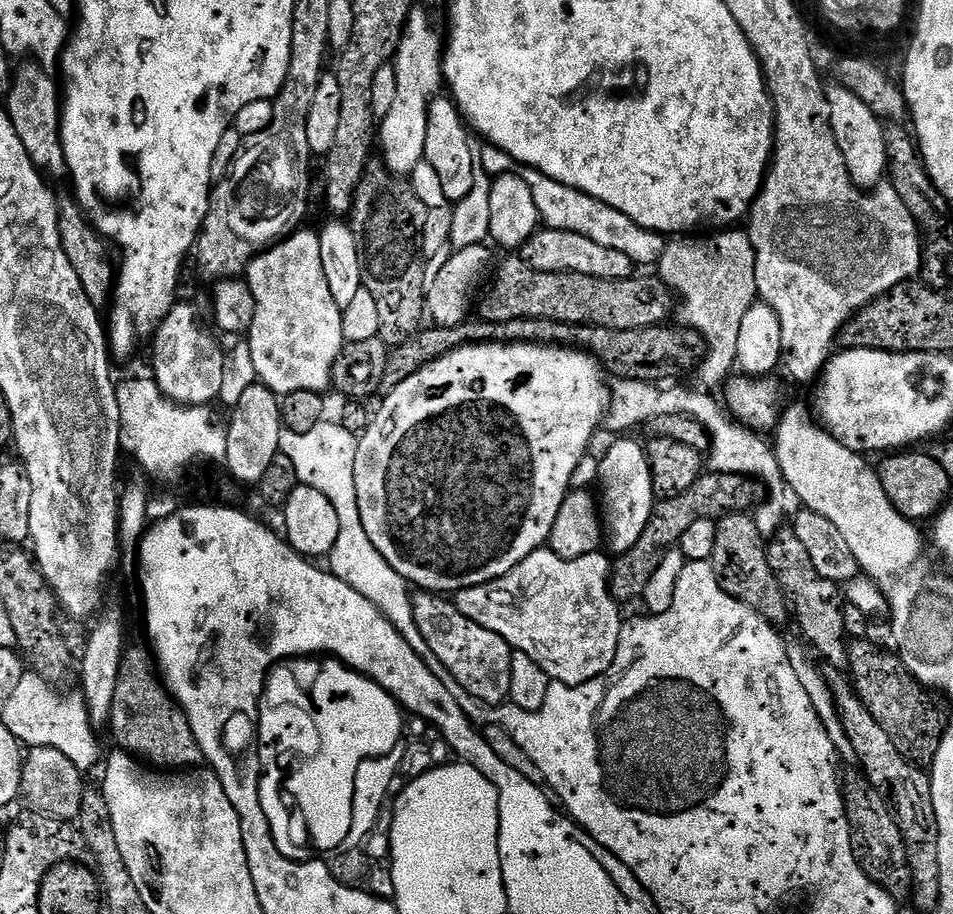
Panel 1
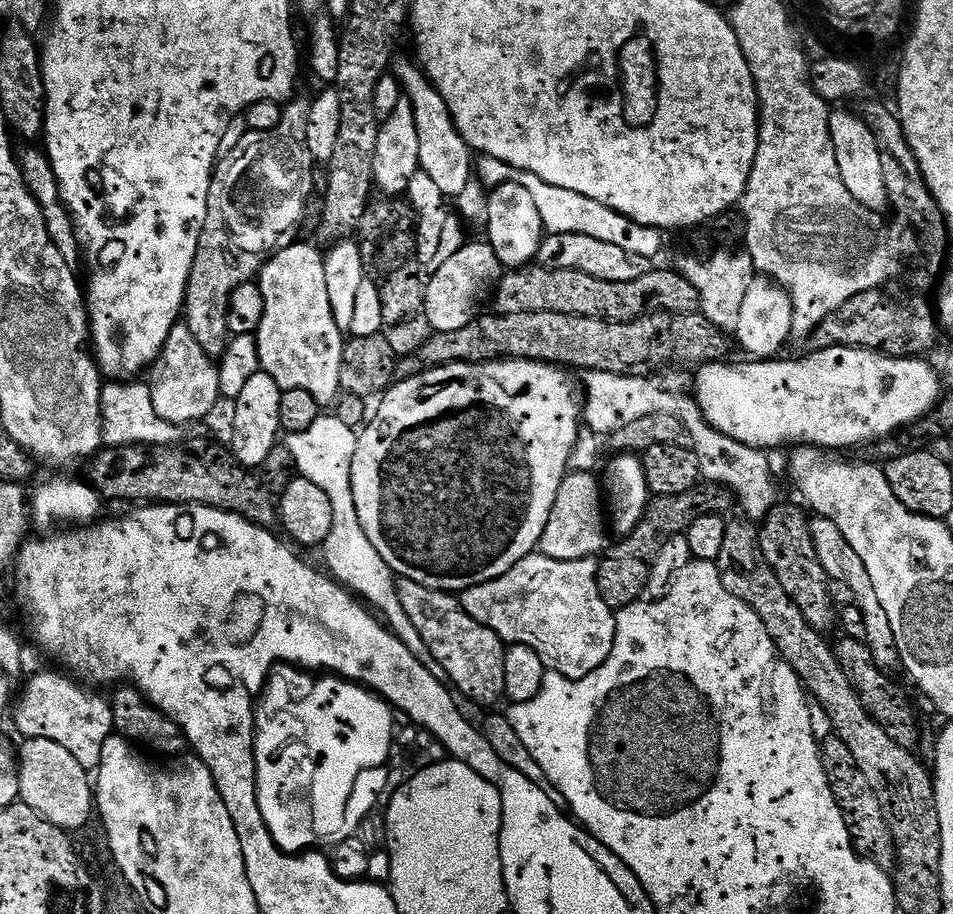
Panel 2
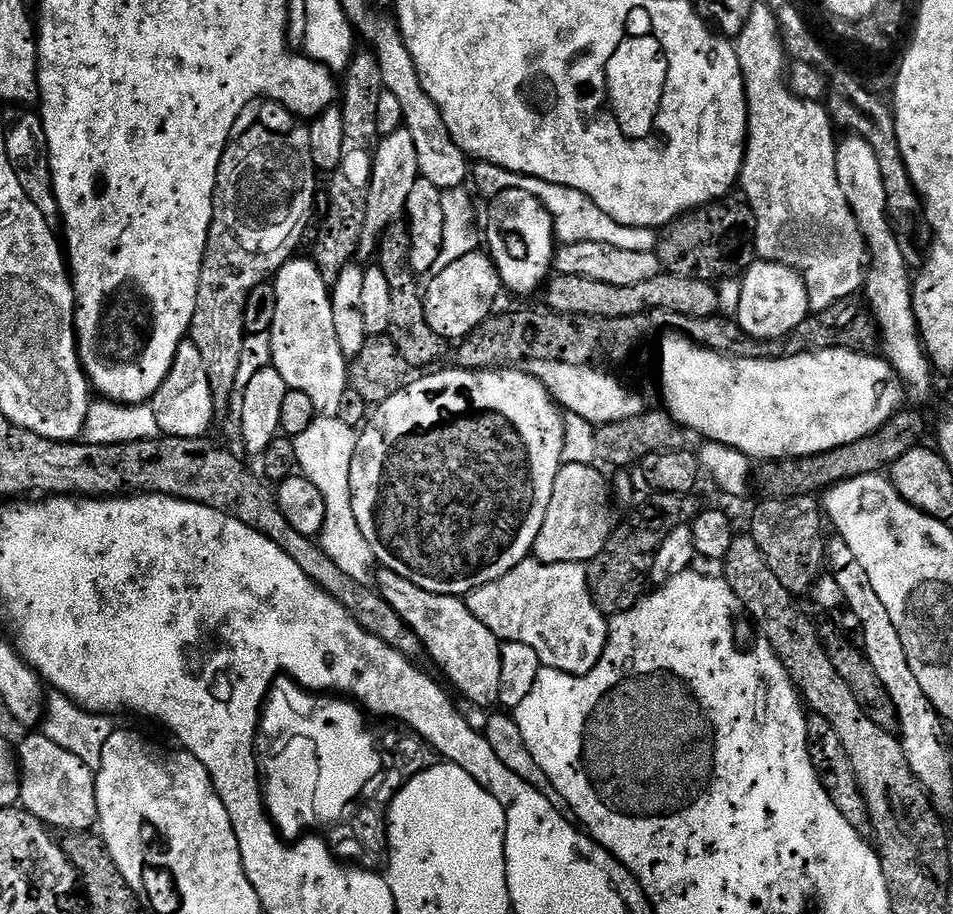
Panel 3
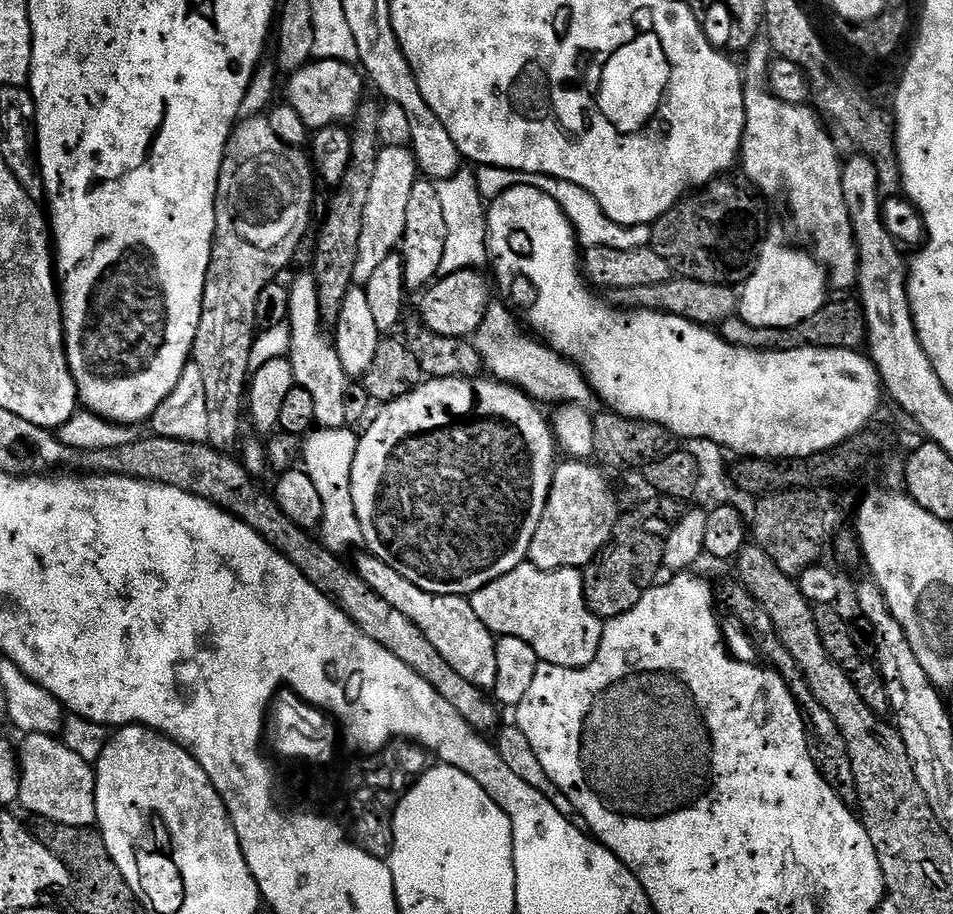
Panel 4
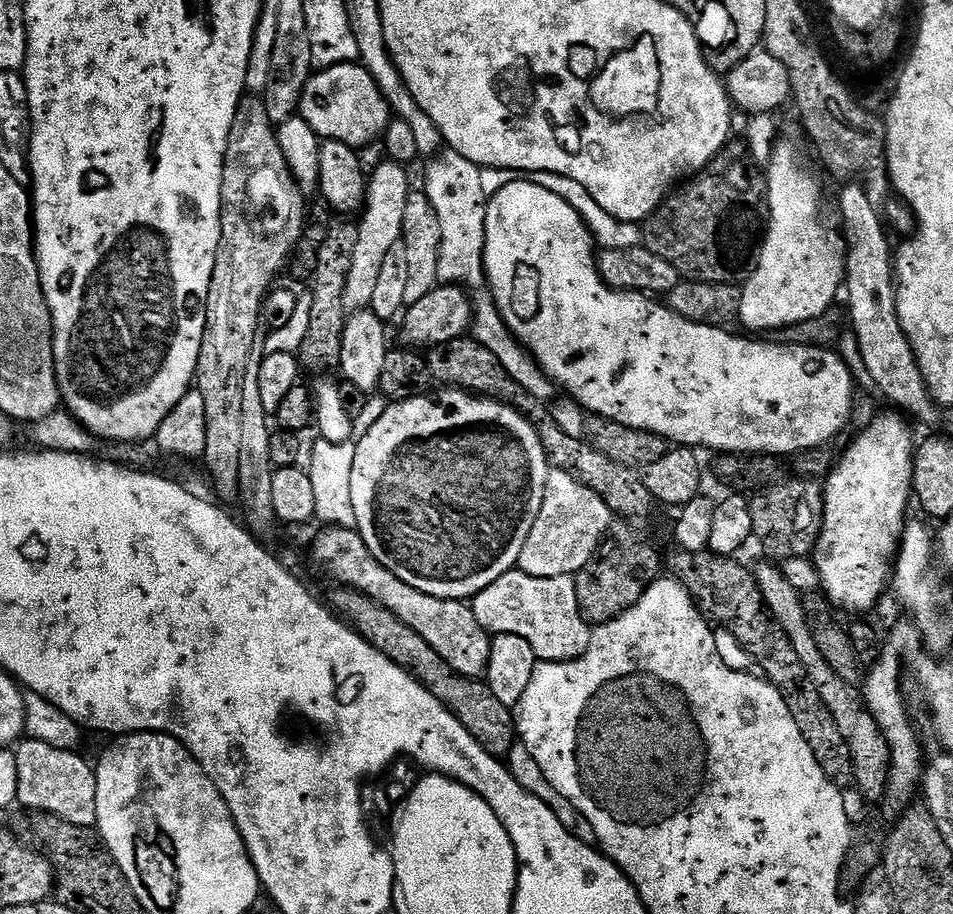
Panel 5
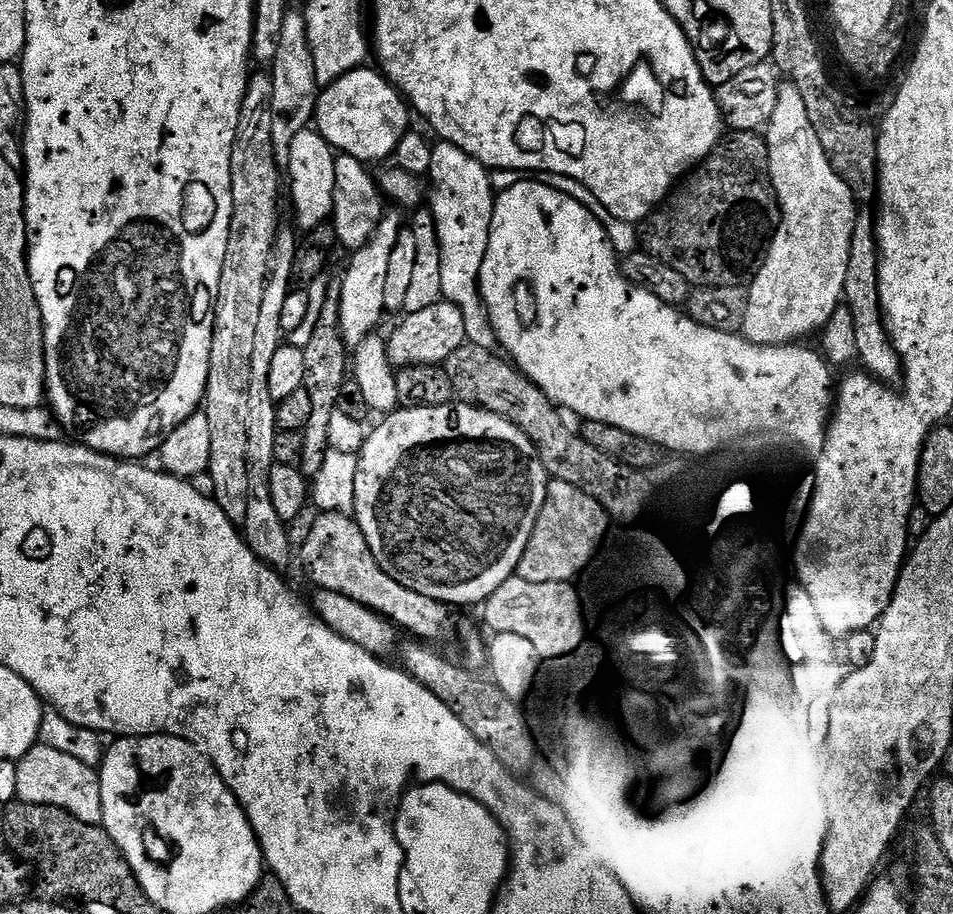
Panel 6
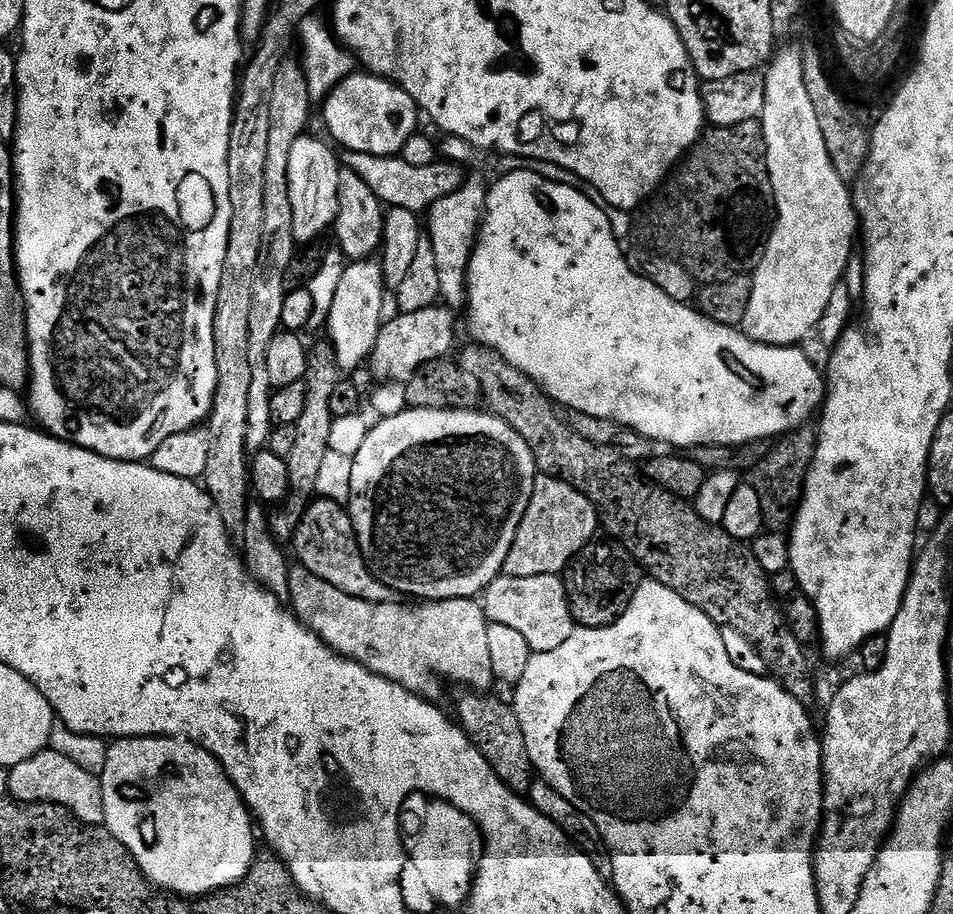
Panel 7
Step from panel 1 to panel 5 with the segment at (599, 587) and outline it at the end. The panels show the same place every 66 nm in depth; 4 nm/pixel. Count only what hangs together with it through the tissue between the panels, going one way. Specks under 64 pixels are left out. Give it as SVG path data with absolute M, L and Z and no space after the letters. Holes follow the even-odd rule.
M513 570L471 597L470 607L485 632L498 636L518 634L518 638L526 638L537 661L575 660L586 651L592 637L590 626L578 606L575 579L570 576L534 578Z

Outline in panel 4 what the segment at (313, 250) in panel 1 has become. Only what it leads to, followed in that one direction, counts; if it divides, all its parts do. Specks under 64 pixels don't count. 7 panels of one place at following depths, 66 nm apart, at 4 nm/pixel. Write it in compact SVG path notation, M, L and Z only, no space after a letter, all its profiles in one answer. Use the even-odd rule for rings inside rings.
M311 274L297 278L288 288L288 319L286 325L292 332L287 359L292 364L295 387L306 390L314 399L314 414L321 428L338 429L346 426L343 397L350 377L345 372L336 353L335 343L324 331L318 306L318 286Z

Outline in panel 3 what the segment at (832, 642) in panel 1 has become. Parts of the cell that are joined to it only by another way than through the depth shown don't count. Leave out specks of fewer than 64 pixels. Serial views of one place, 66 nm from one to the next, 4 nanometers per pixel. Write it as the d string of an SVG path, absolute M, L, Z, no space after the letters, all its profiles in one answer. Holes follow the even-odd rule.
M815 495L791 497L789 500L769 498L756 508L752 516L750 534L758 542L758 550L766 558L774 578L786 586L793 596L811 593L826 568L826 513Z

